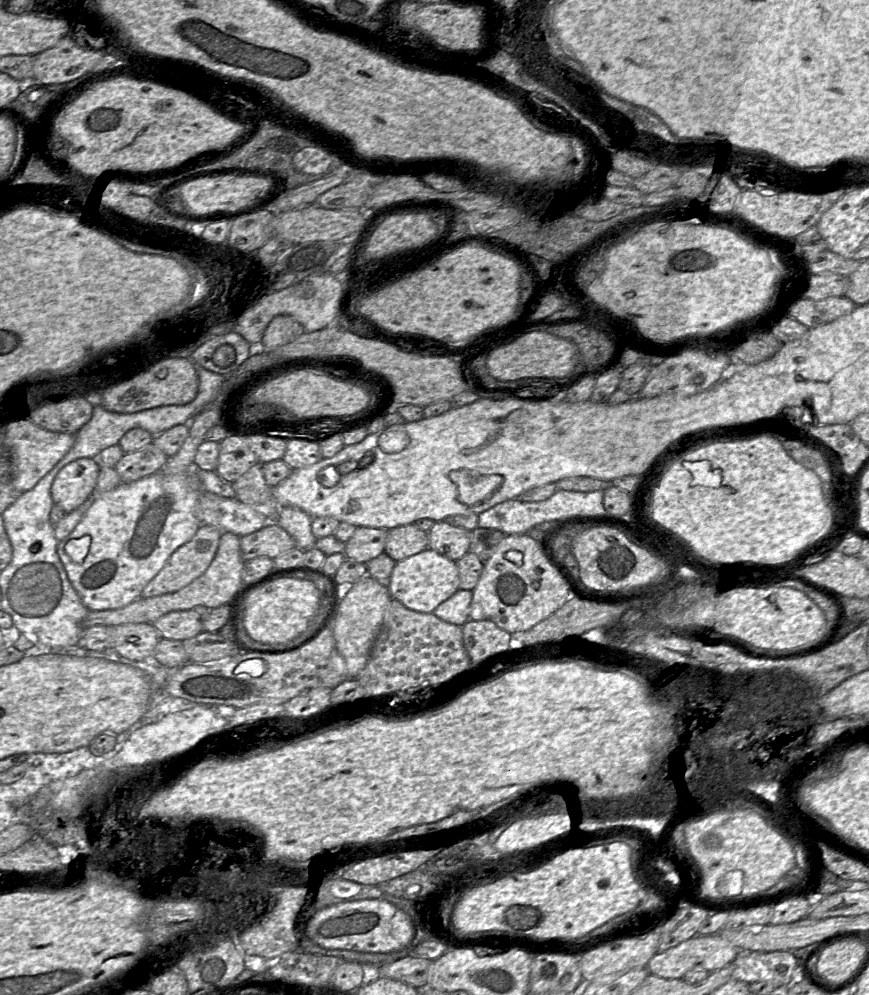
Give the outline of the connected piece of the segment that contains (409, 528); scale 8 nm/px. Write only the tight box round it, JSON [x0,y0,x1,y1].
[384,524,428,562]

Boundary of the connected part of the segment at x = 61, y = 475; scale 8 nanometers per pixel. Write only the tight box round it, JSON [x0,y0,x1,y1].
[51,458,99,513]

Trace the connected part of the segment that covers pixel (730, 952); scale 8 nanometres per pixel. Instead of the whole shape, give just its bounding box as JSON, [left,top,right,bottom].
[646,934,740,979]

